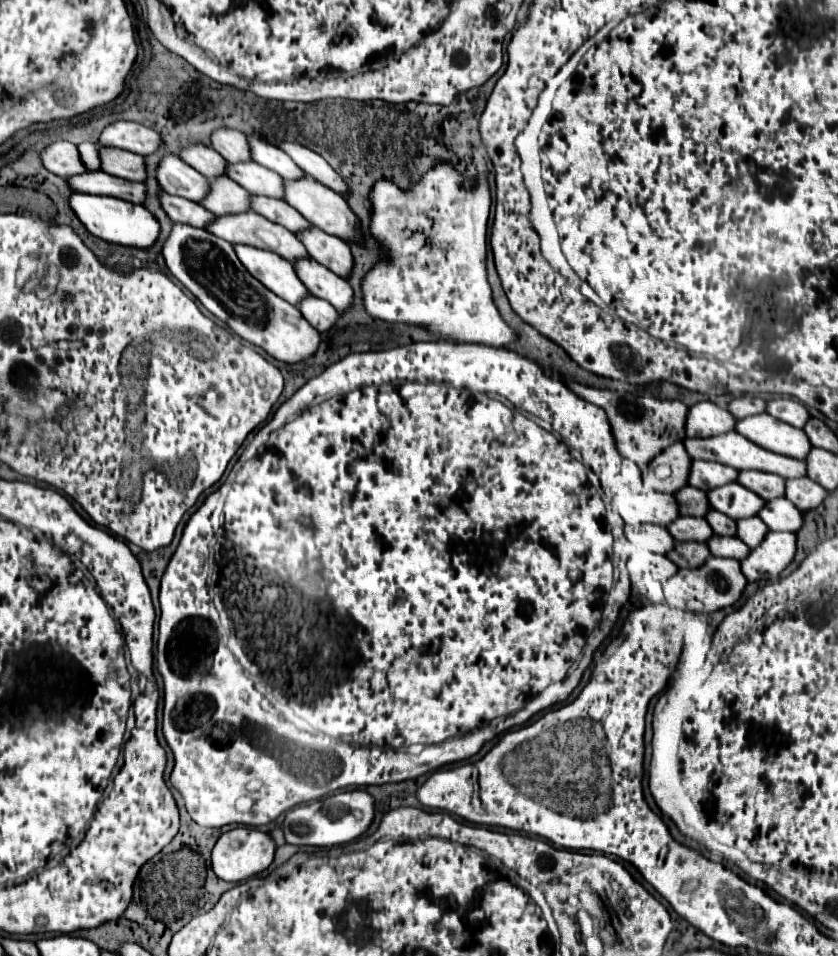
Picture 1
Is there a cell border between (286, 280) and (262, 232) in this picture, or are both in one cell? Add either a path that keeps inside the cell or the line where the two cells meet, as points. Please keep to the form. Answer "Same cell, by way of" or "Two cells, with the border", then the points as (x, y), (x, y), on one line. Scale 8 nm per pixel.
Two cells, with the border (234, 246), (247, 245), (265, 249), (280, 255), (286, 261), (294, 264)

